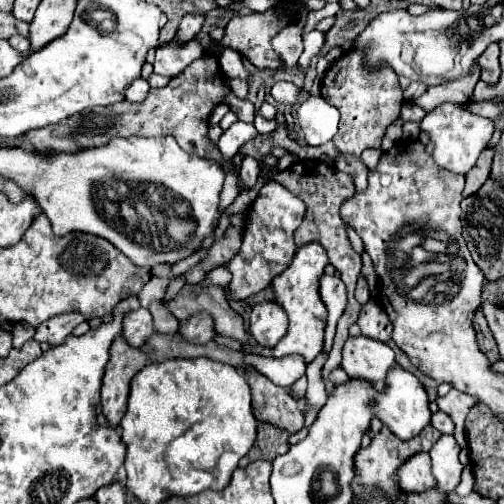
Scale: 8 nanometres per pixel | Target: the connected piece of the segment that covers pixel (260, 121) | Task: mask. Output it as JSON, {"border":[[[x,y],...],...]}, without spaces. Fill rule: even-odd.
{"border":[[[255,113],[253,125],[259,133],[273,133],[277,129],[277,121],[275,119],[265,119],[261,113]]]}

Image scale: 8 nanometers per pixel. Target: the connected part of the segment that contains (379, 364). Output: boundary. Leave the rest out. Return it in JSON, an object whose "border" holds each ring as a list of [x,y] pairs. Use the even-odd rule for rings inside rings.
{"border":[[[349,337],[343,345],[341,367],[353,379],[367,379],[375,387],[383,387],[389,367],[395,363],[395,353],[389,345],[369,337]]]}

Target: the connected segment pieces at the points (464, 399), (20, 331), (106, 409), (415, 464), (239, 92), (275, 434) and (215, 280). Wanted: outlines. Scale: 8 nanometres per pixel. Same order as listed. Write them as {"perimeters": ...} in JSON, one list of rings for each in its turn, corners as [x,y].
{"perimeters":[[[[449,391],[445,397],[437,399],[437,405],[441,411],[445,411],[447,415],[451,415],[451,421],[455,425],[453,437],[461,447],[467,447],[467,439],[465,439],[465,417],[469,413],[471,407],[477,405],[475,399],[469,399],[469,395],[461,395],[459,391]]],[[[17,323],[13,329],[13,345],[21,347],[25,341],[29,341],[33,337],[33,333],[35,333],[35,329],[29,327],[27,323]]],[[[121,335],[111,345],[111,359],[105,367],[105,375],[101,379],[101,407],[109,427],[117,429],[119,421],[127,407],[129,383],[141,367],[147,365],[145,353],[135,347],[129,347]]],[[[429,453],[413,455],[413,459],[409,459],[409,463],[403,463],[401,471],[399,471],[401,491],[405,491],[405,493],[423,493],[423,491],[433,489],[435,479],[433,479],[429,463],[431,463]]],[[[225,79],[225,85],[237,95],[237,97],[247,97],[247,81],[245,79]]],[[[259,423],[257,425],[257,441],[251,447],[251,451],[241,459],[239,467],[245,467],[247,463],[253,463],[259,459],[273,461],[277,455],[283,455],[289,449],[287,439],[289,439],[289,435],[283,429],[273,427],[269,423]]],[[[225,265],[213,269],[211,273],[205,275],[205,283],[207,283],[207,285],[219,285],[219,287],[225,287],[225,285],[229,283],[229,279],[231,279],[231,275],[229,275],[229,271],[227,271]]]]}

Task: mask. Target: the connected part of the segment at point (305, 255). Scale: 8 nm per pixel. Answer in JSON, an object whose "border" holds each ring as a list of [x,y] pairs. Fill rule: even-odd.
{"border":[[[309,243],[299,247],[291,265],[273,279],[273,293],[275,303],[283,307],[289,319],[289,329],[285,337],[273,347],[271,357],[285,357],[285,355],[301,355],[305,363],[311,363],[323,349],[323,331],[325,331],[325,305],[321,305],[321,297],[317,295],[317,279],[323,275],[325,265],[329,263],[325,249],[319,243]]]}

